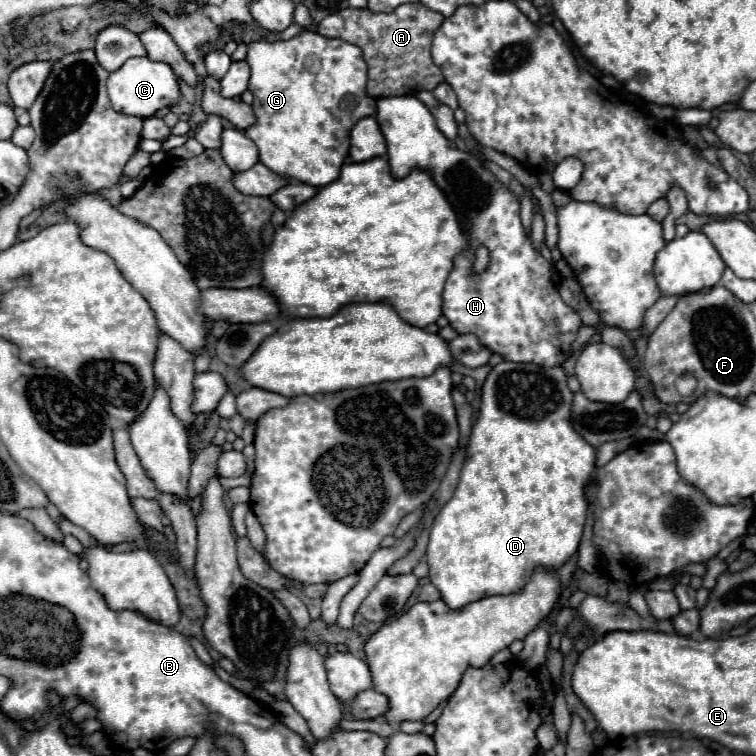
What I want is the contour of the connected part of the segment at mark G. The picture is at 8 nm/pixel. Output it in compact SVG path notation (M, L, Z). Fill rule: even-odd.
M305 30L291 40L259 40L249 44L247 64L251 66L249 90L253 92L255 124L245 130L259 148L259 160L275 174L311 184L315 188L337 180L339 170L349 154L349 130L361 118L375 114L375 100L367 96L367 64L361 48L339 38L325 38L313 30Z

